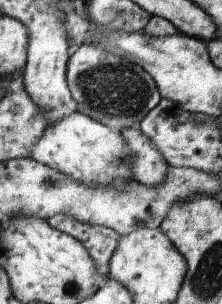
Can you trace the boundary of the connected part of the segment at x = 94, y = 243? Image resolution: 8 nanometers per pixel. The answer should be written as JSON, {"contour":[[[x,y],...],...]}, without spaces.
{"contour":[[[67,213],[50,216],[46,221],[59,232],[68,234],[85,249],[100,275],[108,278],[108,262],[120,239],[120,234],[101,225],[79,222]]]}

